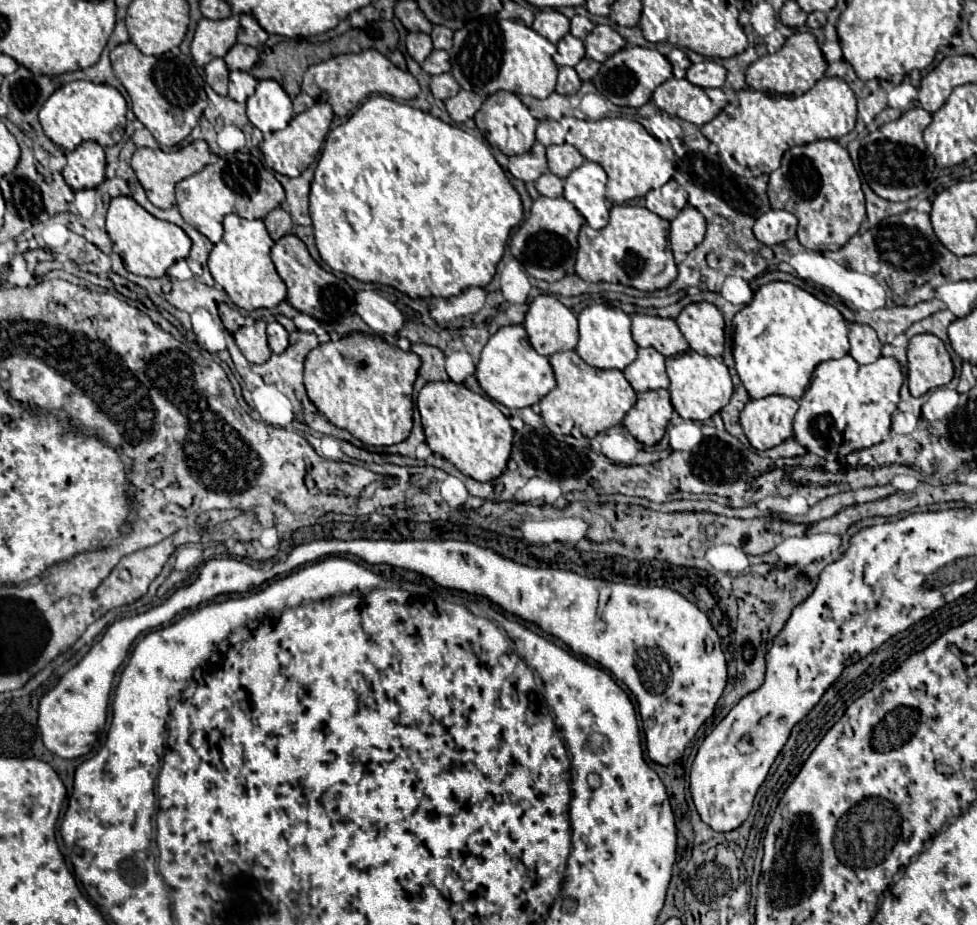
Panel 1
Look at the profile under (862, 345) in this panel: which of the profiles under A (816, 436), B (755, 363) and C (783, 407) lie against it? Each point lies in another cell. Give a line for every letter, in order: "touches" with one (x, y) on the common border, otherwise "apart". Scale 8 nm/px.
A: touches (861, 363)
B: touches (848, 338)
C: apart

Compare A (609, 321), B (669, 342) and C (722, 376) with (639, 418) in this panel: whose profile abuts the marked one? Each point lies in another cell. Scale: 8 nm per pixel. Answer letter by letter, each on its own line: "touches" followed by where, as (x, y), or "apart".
A: apart
B: apart
C: touches (671, 401)

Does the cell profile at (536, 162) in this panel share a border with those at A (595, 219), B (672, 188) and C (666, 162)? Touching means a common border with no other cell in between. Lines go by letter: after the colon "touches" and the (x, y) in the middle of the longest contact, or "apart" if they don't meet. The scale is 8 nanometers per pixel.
A: apart
B: apart
C: touches (541, 142)

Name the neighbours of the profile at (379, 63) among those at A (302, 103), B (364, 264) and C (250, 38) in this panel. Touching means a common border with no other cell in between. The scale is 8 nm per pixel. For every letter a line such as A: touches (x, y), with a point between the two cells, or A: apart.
A: touches (309, 95)
B: touches (365, 99)
C: apart

